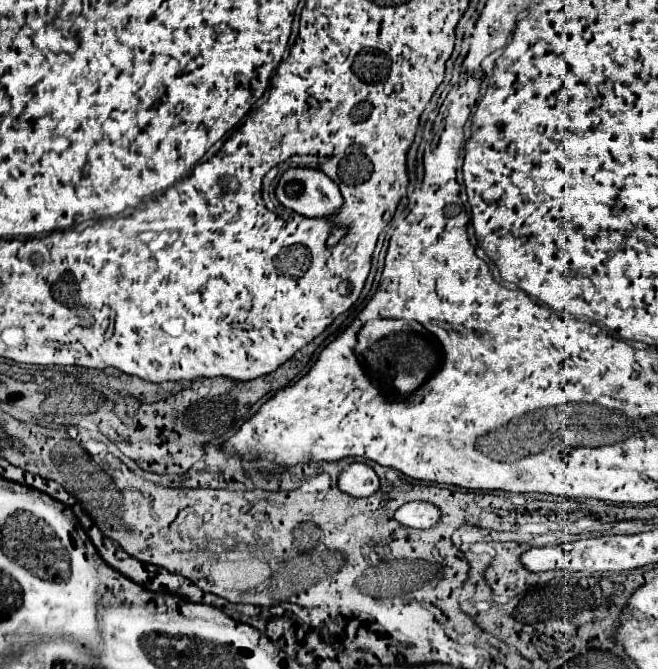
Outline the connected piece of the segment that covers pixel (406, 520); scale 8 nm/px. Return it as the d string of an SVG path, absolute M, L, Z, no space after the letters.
M414 500L414 502L406 502L402 504L394 518L402 524L402 526L410 526L410 528L432 528L438 520L440 520L440 510L432 504L432 502L422 502L422 500Z

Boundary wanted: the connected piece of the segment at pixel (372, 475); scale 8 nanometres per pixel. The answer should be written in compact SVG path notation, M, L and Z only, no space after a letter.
M352 462L338 476L338 488L356 498L372 496L378 490L378 486L380 486L378 474L374 472L372 466L364 462Z

